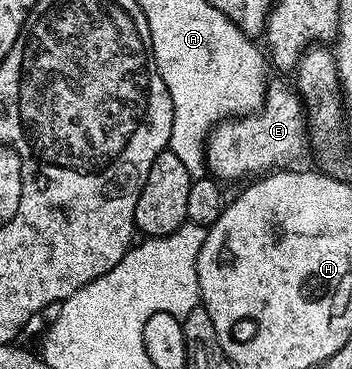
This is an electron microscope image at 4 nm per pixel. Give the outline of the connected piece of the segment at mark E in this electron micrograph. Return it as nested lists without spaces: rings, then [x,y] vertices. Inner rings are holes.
[[[271,83],[267,86],[267,97],[263,100],[262,109],[238,119],[222,121],[211,131],[205,146],[205,165],[210,176],[223,183],[247,177],[250,173],[263,175],[290,166],[287,164],[302,151],[303,141],[305,145],[305,110],[298,92],[292,86],[290,89],[287,85]]]

